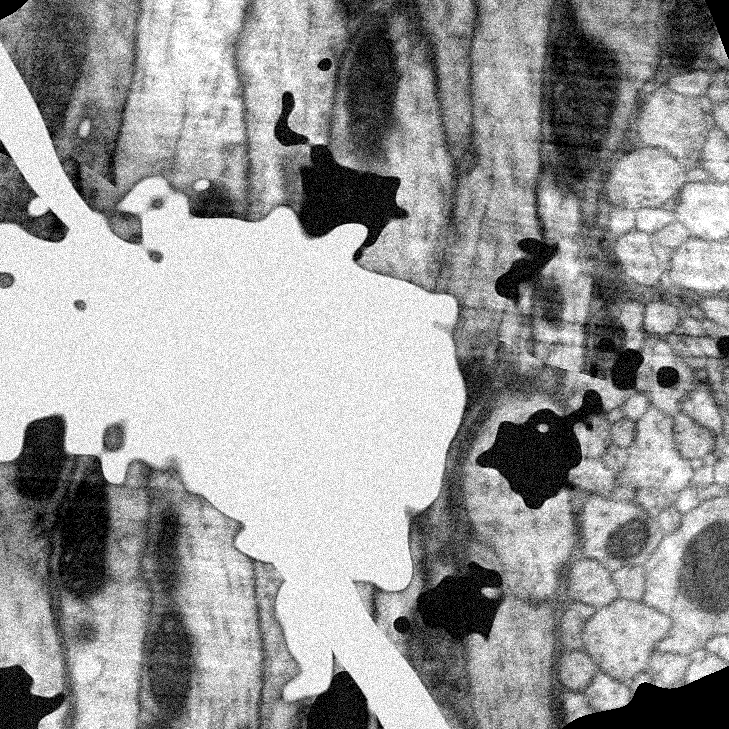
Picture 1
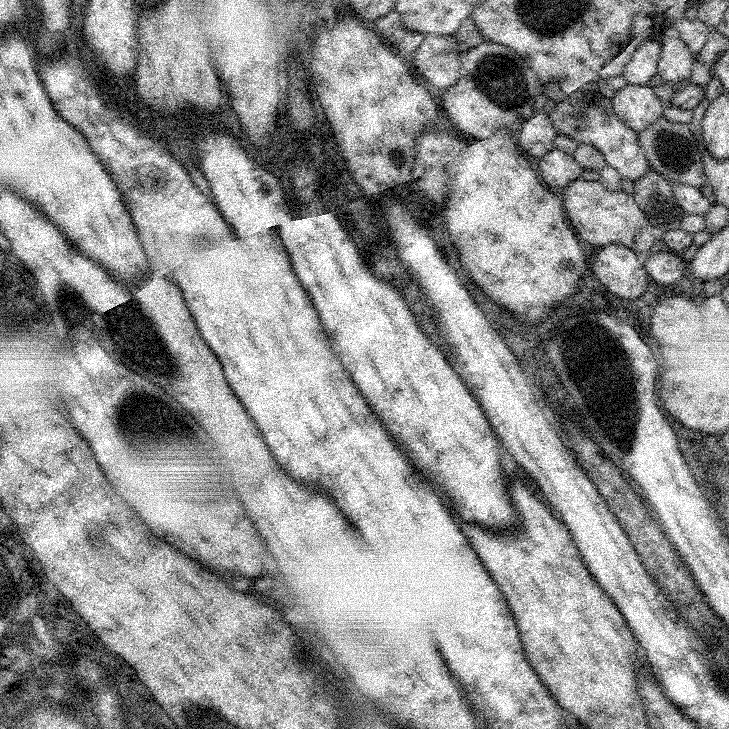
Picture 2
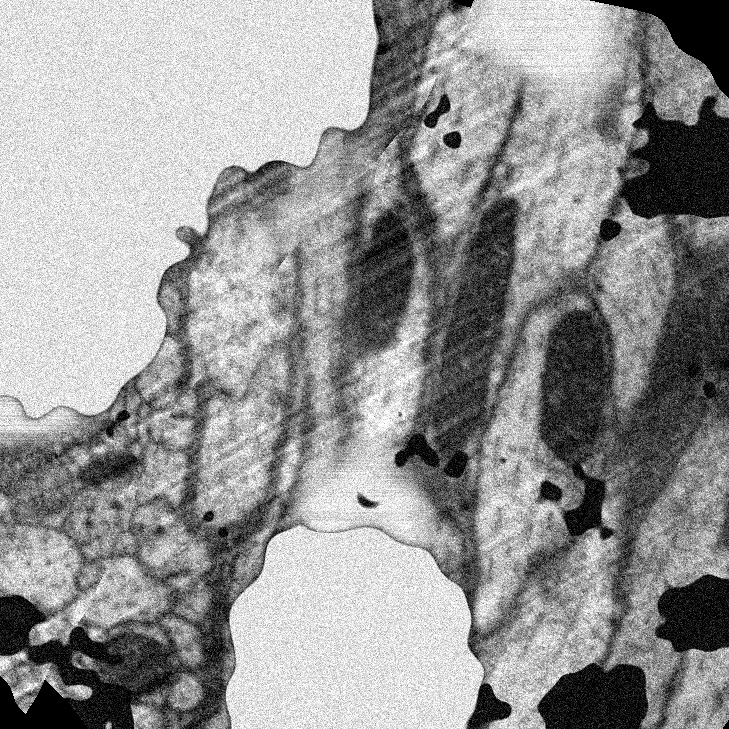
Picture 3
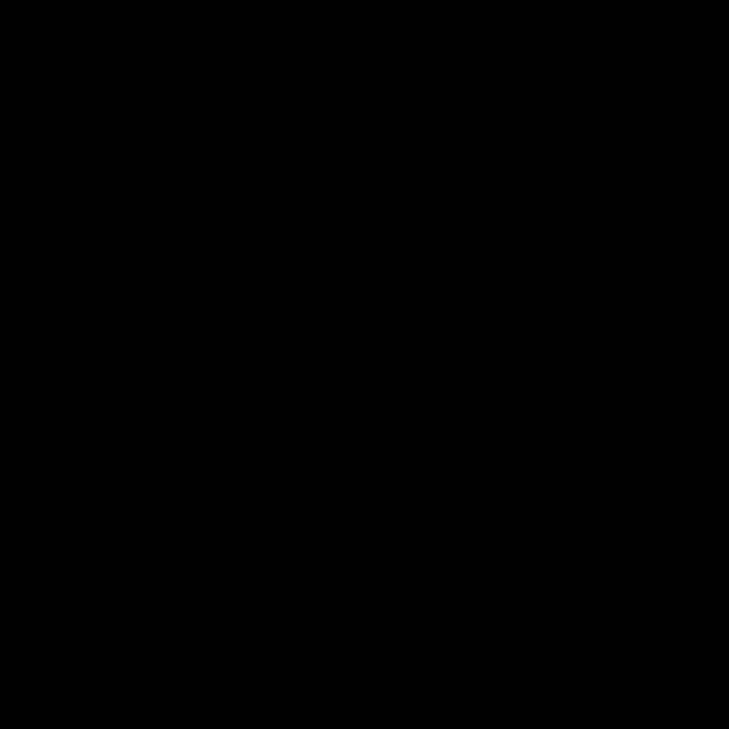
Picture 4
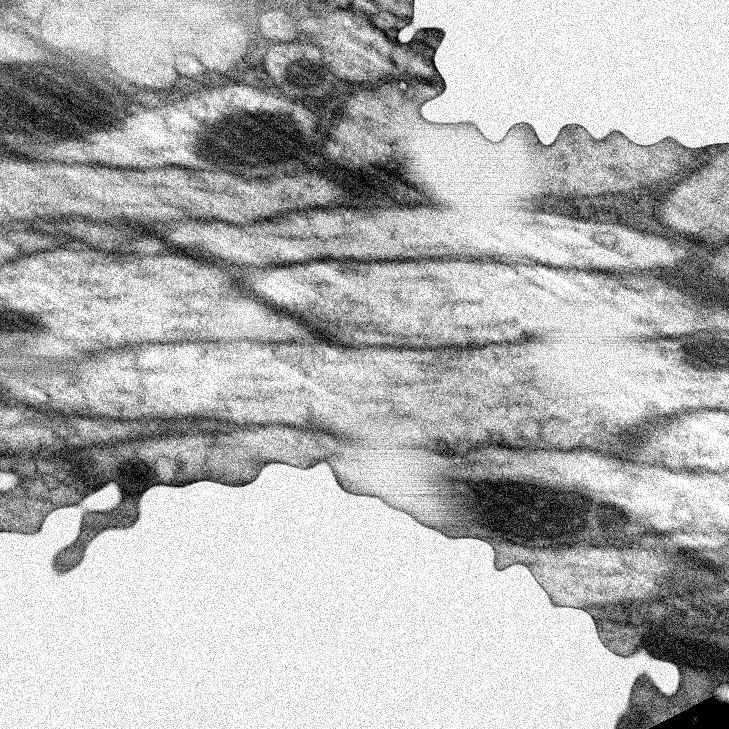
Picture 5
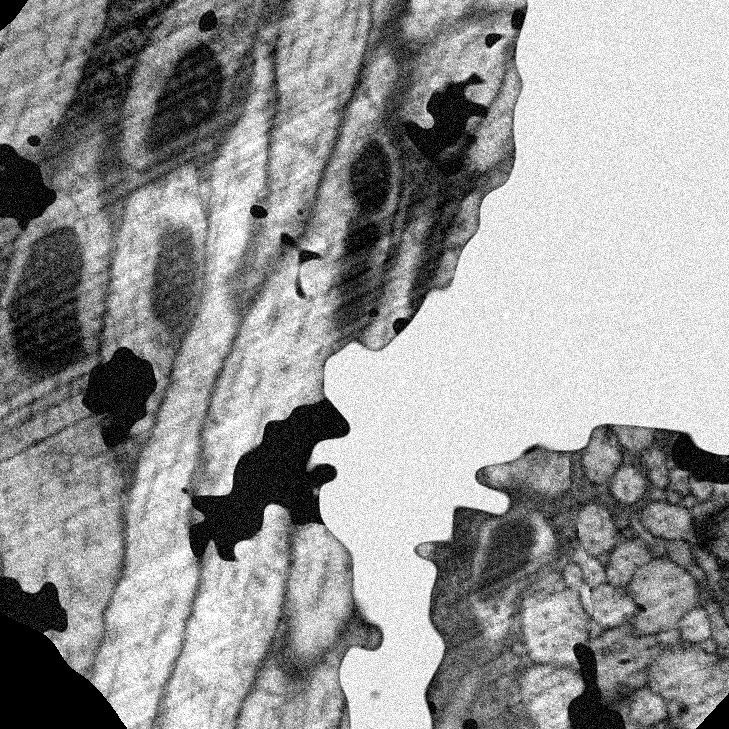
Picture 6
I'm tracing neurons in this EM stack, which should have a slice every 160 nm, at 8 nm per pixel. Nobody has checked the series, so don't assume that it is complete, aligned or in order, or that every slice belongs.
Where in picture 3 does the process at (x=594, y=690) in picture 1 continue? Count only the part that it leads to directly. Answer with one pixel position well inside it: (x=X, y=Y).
(x=137, y=662)

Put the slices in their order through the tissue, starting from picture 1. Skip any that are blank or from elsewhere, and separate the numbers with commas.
1, 5, 2, 6, 3

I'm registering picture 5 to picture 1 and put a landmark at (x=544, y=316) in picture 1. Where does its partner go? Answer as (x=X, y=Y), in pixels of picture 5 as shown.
(x=292, y=145)

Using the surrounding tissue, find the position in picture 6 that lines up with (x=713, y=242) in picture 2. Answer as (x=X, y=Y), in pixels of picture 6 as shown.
(x=684, y=502)

